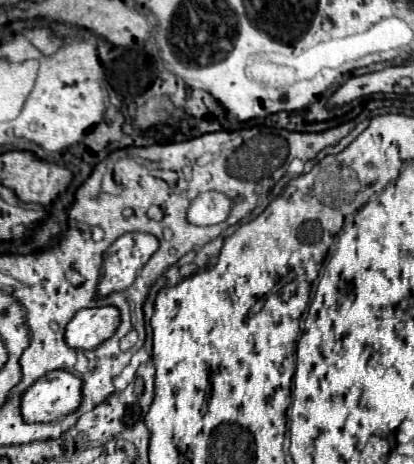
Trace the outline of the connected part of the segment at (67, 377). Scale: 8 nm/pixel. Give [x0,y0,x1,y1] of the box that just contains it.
[21,371,81,423]

